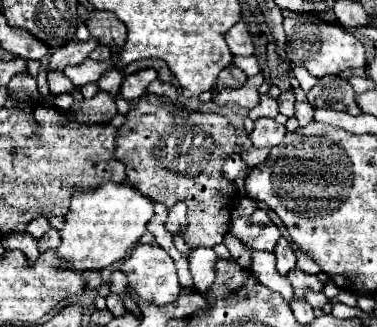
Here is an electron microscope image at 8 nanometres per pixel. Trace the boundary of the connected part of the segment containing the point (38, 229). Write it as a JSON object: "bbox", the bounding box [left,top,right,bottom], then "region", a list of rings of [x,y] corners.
{"bbox":[26,216,52,238],"region":[[[38,216],[36,220],[32,220],[30,224],[28,224],[28,228],[26,228],[26,232],[32,232],[32,236],[36,236],[36,238],[40,238],[44,232],[48,232],[52,226],[50,226],[50,222],[48,222],[48,218],[46,216]]]}

